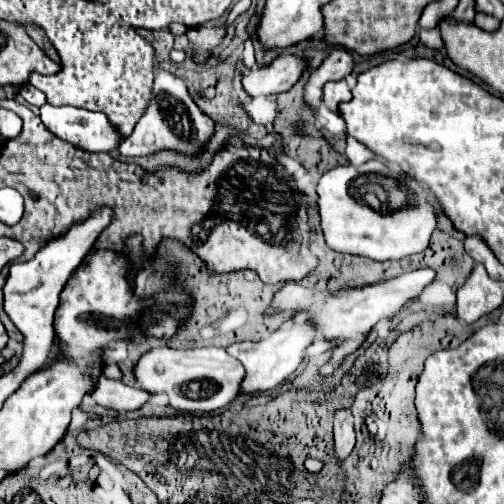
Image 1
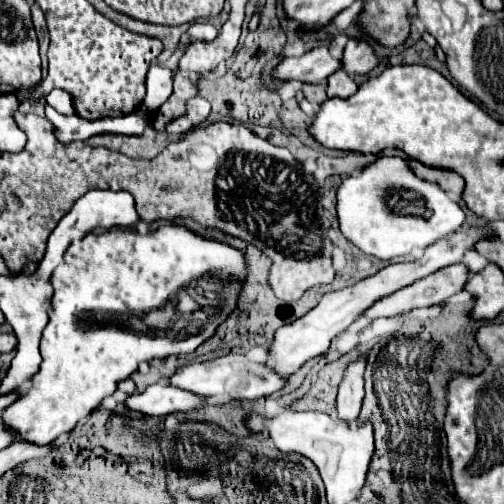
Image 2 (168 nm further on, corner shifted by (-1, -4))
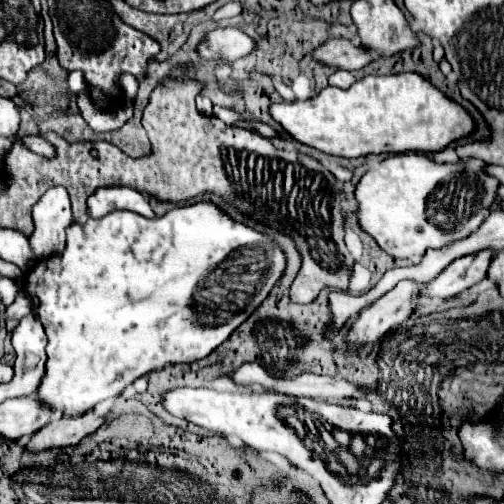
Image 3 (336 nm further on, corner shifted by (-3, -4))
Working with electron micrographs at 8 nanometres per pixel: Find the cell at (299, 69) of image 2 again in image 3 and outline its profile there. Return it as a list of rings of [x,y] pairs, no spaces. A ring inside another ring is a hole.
[[[334,38],[324,42],[312,52],[312,58],[320,66],[332,66],[338,70],[348,70],[348,72],[360,70],[372,60],[368,50],[364,50],[362,46],[354,46],[346,38]]]

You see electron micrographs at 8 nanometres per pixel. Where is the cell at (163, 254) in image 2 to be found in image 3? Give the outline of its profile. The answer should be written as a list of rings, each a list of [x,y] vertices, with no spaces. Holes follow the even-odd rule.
[[[200,202],[184,208],[174,208],[166,212],[162,218],[142,218],[128,210],[118,210],[112,214],[106,214],[102,218],[88,218],[84,224],[70,226],[66,250],[62,254],[50,256],[40,260],[28,274],[24,274],[24,292],[30,294],[34,312],[42,320],[46,336],[48,336],[48,362],[46,362],[46,374],[42,378],[42,384],[38,386],[36,398],[40,404],[46,404],[46,408],[52,408],[54,412],[60,410],[62,416],[82,416],[94,408],[94,404],[118,396],[128,384],[132,384],[136,378],[160,370],[166,364],[178,364],[178,362],[194,362],[200,358],[206,358],[216,346],[220,346],[252,312],[262,304],[262,300],[268,296],[270,288],[278,282],[278,276],[284,268],[284,254],[282,250],[264,234],[238,224],[230,220],[226,214],[222,214],[214,204]]]

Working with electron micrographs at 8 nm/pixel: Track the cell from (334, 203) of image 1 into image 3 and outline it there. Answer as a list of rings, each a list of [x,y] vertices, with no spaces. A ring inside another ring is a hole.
[[[412,152],[388,156],[356,184],[358,224],[386,254],[400,260],[422,258],[428,248],[444,248],[452,240],[466,238],[482,224],[482,210],[494,202],[494,196],[486,194],[498,186],[498,180],[486,176],[482,166],[484,162],[474,158],[458,164],[436,164]]]

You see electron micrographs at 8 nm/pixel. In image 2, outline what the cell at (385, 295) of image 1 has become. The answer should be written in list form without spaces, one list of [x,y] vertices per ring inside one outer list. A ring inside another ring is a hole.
[[[452,264],[440,268],[434,274],[414,282],[412,286],[406,286],[400,292],[394,292],[392,296],[378,300],[364,314],[370,318],[388,318],[414,308],[444,304],[452,294],[460,292],[466,286],[468,274],[470,272],[466,264]]]

